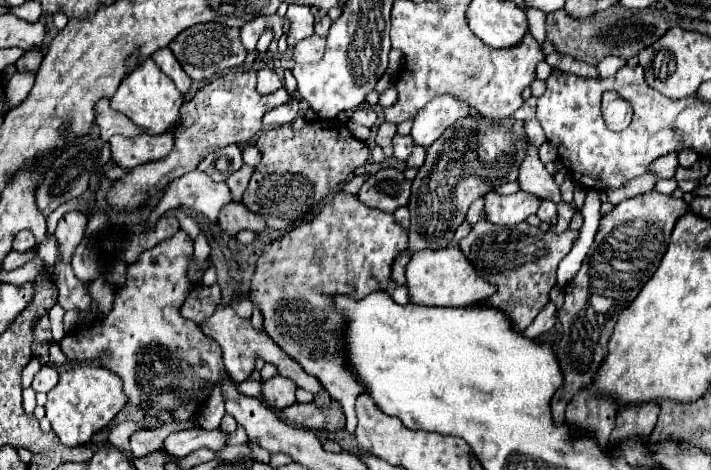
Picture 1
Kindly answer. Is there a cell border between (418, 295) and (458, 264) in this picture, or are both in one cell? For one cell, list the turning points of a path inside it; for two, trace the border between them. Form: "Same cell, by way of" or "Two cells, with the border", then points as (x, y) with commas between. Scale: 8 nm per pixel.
Same cell, by way of (437, 275)

